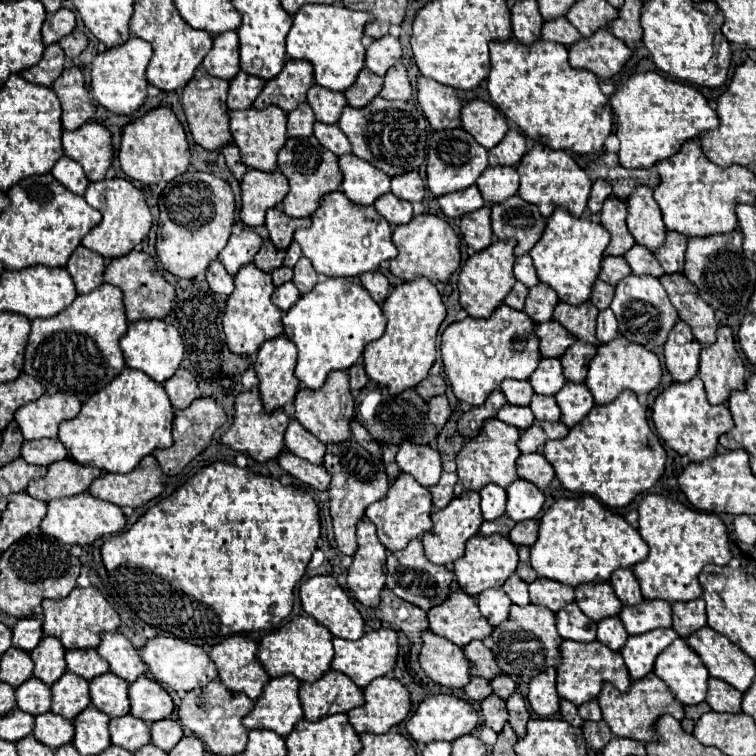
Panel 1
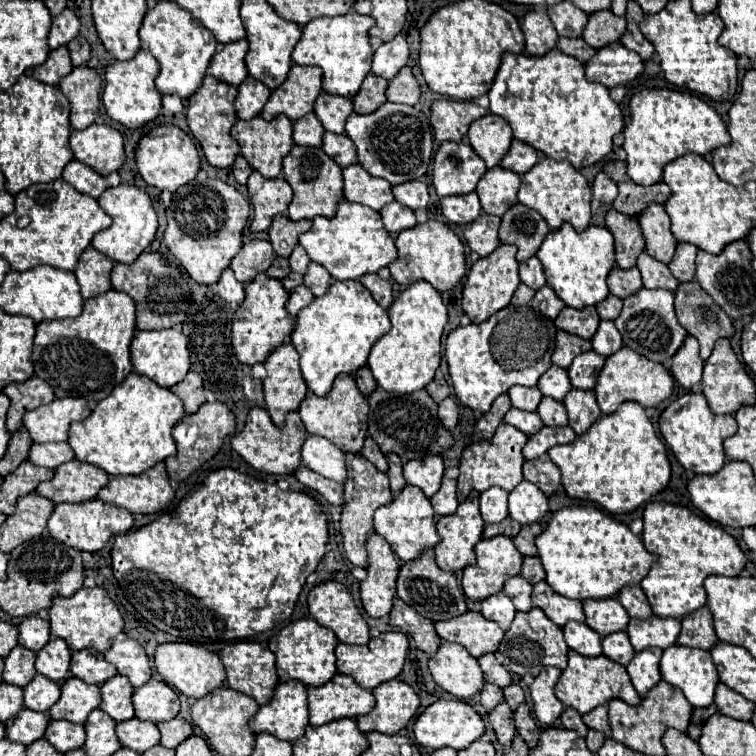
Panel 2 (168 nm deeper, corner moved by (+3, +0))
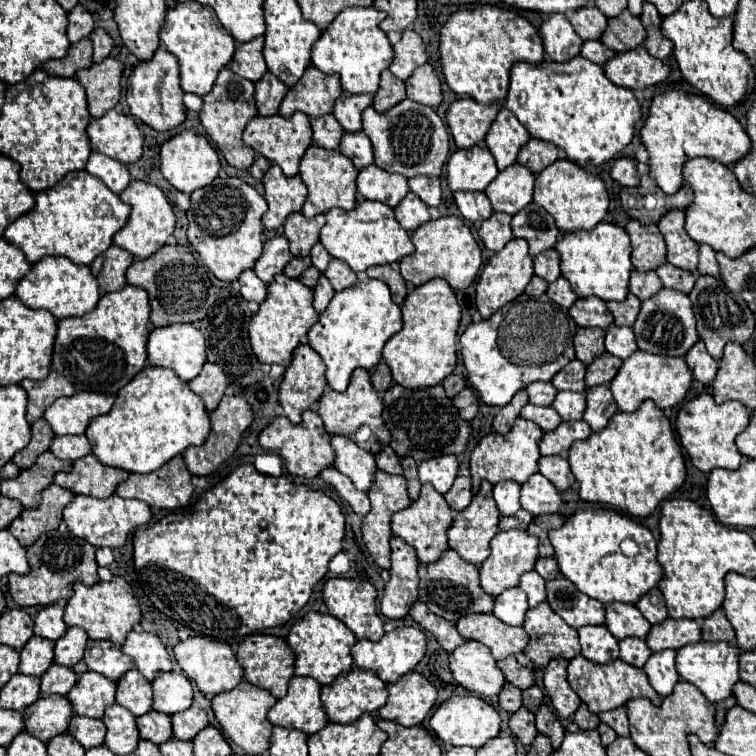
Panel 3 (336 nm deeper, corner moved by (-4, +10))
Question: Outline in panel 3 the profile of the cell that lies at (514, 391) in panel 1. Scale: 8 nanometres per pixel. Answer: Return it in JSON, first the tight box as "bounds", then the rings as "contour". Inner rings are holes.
{"bounds":[528,382,558,406],"contour":[[[532,382],[532,386],[528,386],[530,404],[536,406],[552,406],[556,394],[558,390],[550,382]]]}

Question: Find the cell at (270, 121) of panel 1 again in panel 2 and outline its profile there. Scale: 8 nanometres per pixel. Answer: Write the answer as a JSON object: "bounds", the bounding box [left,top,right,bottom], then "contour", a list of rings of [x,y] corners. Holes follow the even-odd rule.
{"bounds":[231,116,293,178],"contour":[[[255,116],[251,120],[237,120],[231,128],[231,136],[239,142],[241,154],[243,158],[265,178],[277,178],[281,172],[281,160],[289,154],[291,146],[293,146],[293,138],[291,138],[291,126],[293,122],[287,116],[275,116],[273,120],[263,120],[261,116]]]}

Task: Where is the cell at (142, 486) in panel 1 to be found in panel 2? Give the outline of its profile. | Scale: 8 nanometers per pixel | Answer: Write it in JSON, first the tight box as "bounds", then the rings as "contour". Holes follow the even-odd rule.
{"bounds":[97,462,175,514],"contour":[[[157,462],[153,468],[137,476],[113,476],[97,494],[97,498],[105,504],[127,508],[133,514],[159,512],[173,500],[173,496],[175,492],[167,484],[163,462]]]}

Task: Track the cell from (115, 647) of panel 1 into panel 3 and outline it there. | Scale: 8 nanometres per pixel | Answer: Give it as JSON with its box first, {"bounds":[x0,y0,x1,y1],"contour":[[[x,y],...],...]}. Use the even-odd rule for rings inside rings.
{"bounds":[122,628,172,682],"contour":[[[138,628],[132,630],[122,646],[122,652],[128,654],[136,662],[136,668],[150,682],[160,672],[172,670],[172,660],[168,656],[168,650],[156,634],[150,634],[150,632],[144,632]]]}

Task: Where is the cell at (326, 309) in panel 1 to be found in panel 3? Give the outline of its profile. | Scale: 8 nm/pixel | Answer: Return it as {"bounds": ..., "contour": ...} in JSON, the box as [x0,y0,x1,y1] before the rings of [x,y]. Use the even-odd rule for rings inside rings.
{"bounds":[308,280,402,392],"contour":[[[362,280],[348,292],[336,292],[332,306],[320,314],[320,322],[310,328],[308,344],[326,362],[328,386],[336,392],[348,388],[350,376],[356,368],[372,370],[380,358],[388,338],[402,330],[402,310],[392,302],[390,288],[380,280]]]}

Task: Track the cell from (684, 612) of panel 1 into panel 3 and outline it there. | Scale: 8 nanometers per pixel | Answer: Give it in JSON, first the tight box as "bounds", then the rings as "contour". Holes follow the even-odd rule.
{"bounds":[702,608,734,642],"contour":[[[722,608],[702,622],[702,640],[708,640],[708,642],[722,642],[722,640],[732,642],[734,640],[734,628],[730,626]]]}

